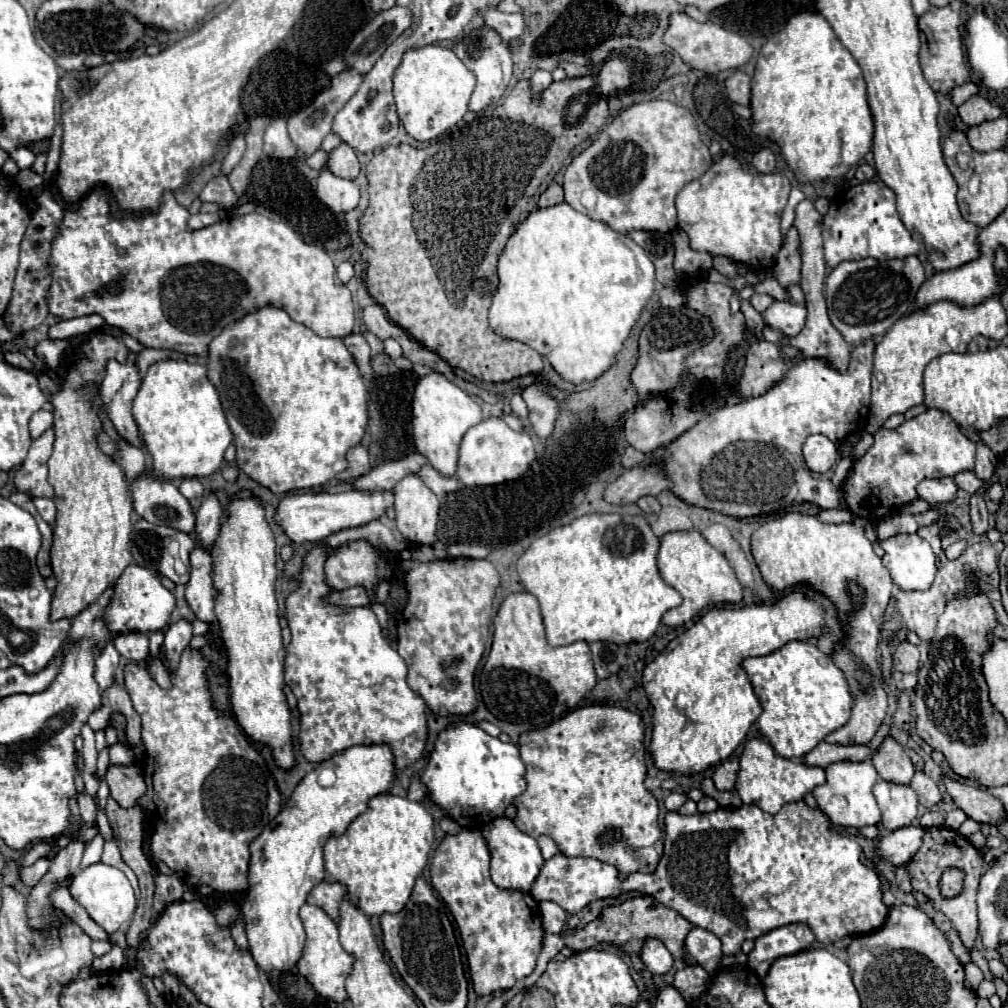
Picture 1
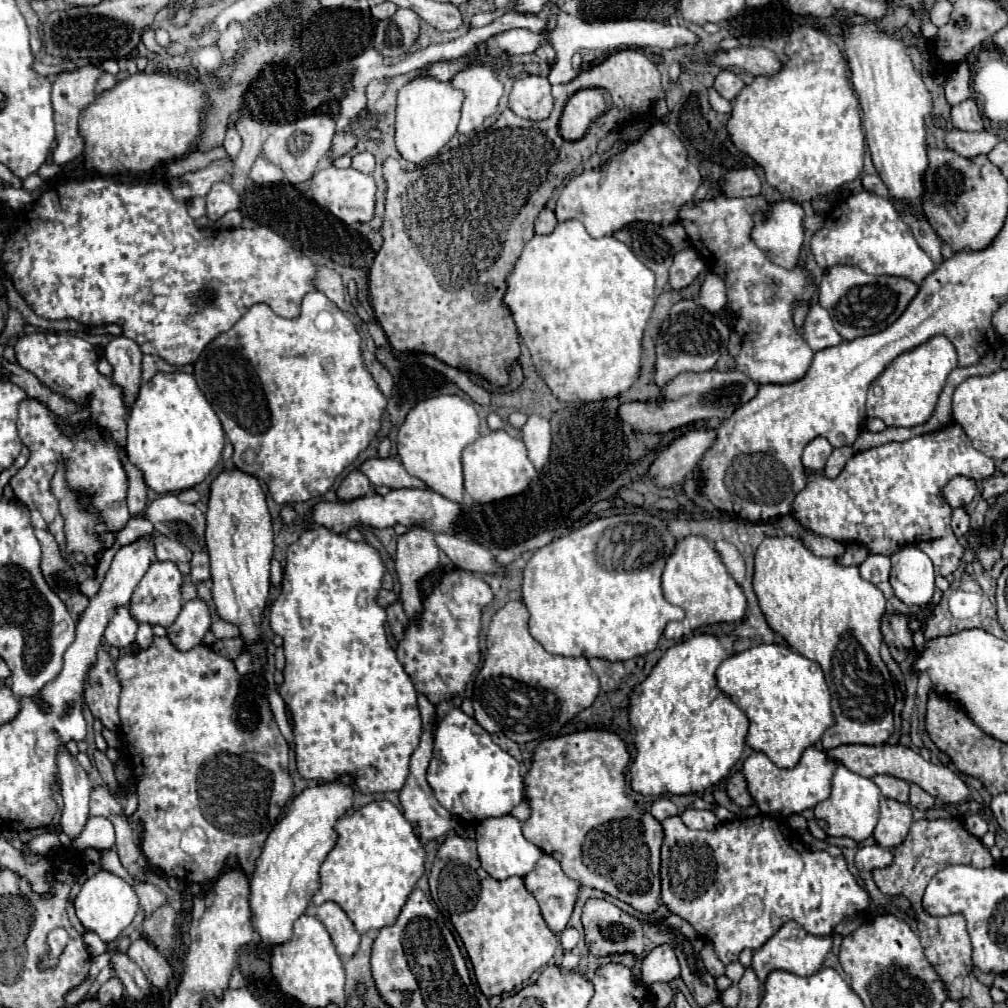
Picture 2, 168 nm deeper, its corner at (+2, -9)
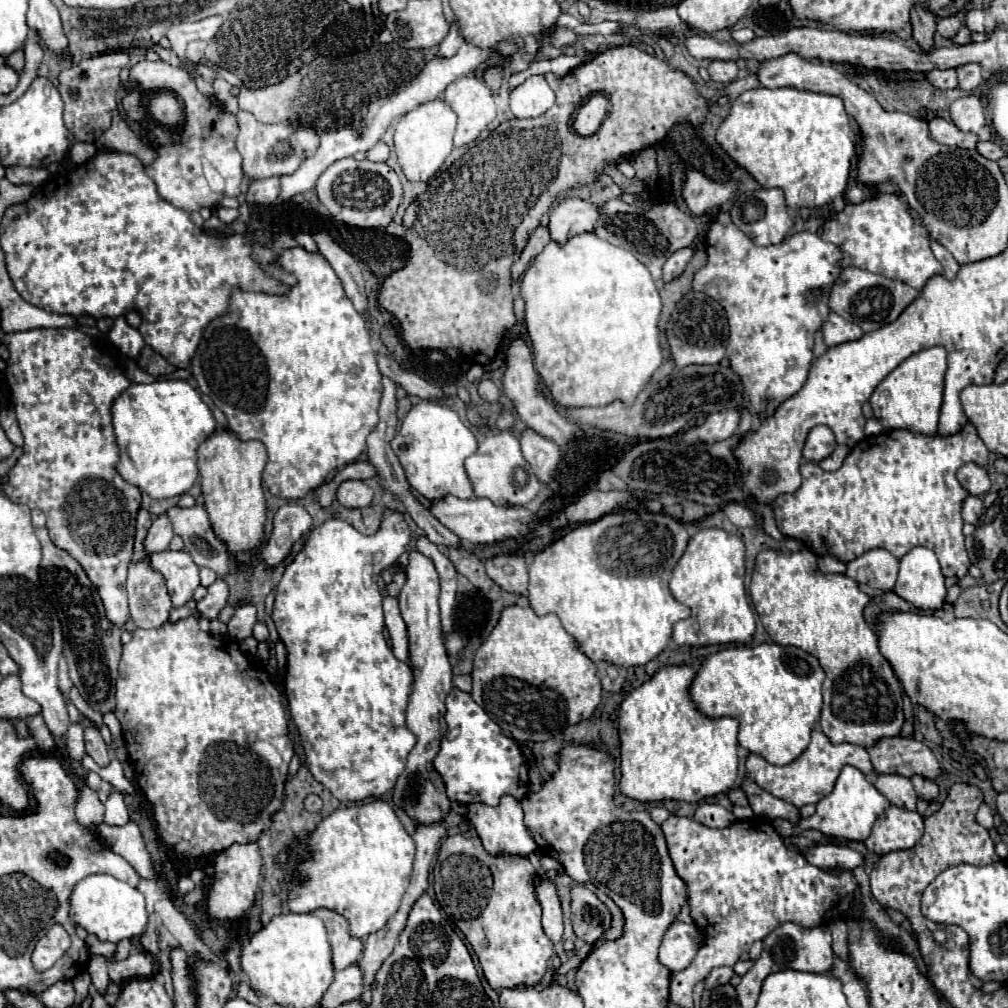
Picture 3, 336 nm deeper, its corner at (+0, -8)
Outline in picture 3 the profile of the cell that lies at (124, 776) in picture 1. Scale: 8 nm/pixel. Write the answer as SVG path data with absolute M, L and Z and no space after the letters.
M85 727L85 749L87 749L87 755L91 755L99 765L109 763L109 749L107 749L99 729Z

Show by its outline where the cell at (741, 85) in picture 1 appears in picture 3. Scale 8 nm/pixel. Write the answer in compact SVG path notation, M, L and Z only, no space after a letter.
M711 61L707 67L713 81L731 83L737 77L737 65L733 61Z

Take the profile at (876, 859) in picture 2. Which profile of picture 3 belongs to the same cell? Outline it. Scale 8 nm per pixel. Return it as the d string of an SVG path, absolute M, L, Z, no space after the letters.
M833 843L811 845L807 851L803 851L803 857L811 865L817 865L827 871L851 871L863 863L863 857L857 851Z

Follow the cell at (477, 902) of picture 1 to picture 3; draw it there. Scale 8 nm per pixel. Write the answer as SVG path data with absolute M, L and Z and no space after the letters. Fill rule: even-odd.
M451 835L443 841L437 857L439 873L441 873L441 887L435 887L437 897L445 901L449 911L455 913L455 923L471 943L475 955L479 957L481 969L485 979L493 989L505 989L505 987L535 987L543 979L549 959L553 957L553 943L545 937L541 927L541 905L535 897L535 885L533 885L533 865L527 857L513 857L513 855L491 855L483 849L481 839L465 839L463 835ZM481 875L491 875L491 885L487 887L485 881L481 881ZM475 897L489 897L489 903L485 909L475 917Z

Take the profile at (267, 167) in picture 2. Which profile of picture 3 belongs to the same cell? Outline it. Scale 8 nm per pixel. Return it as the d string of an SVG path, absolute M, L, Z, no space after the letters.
M279 177L253 181L247 191L247 205L273 205L279 195Z

